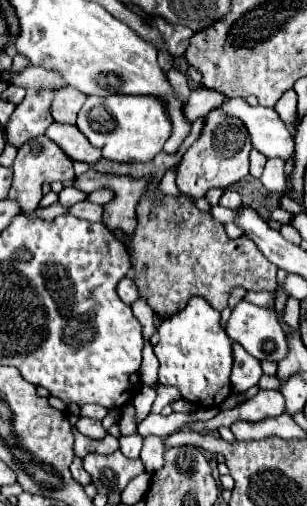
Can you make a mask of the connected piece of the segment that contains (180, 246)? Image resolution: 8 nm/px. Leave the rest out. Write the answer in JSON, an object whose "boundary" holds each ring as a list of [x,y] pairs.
{"boundary":[[[156,182],[150,184],[136,208],[138,228],[130,238],[128,248],[132,278],[138,288],[146,292],[150,306],[160,312],[160,316],[166,318],[180,312],[192,296],[202,296],[216,310],[222,310],[228,306],[228,296],[236,286],[254,292],[276,292],[278,268],[266,260],[252,240],[246,236],[236,240],[228,238],[224,226],[214,222],[208,212],[200,212],[184,196],[152,196],[154,186]]]}

